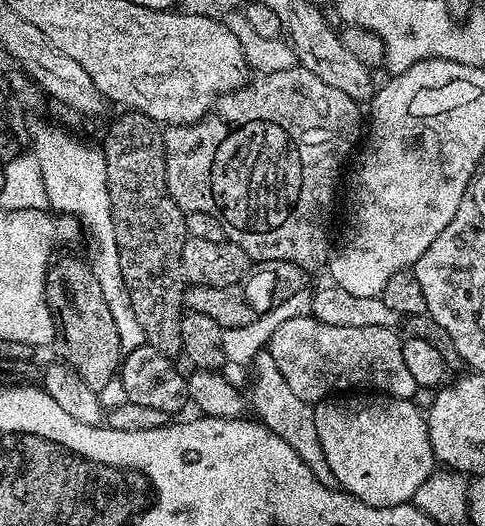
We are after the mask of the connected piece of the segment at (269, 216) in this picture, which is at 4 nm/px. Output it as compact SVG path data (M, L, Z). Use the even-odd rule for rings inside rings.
M301 65L292 69L284 69L280 73L263 74L253 81L247 82L241 90L232 91L221 96L215 102L206 118L196 123L187 123L185 127L167 126L164 131L163 143L166 150L167 187L168 193L182 207L184 212L209 213L216 217L220 225L224 225L224 233L229 242L240 245L244 253L248 253L251 261L292 261L300 265L307 273L314 273L327 266L332 254L330 248L330 218L334 215L334 194L338 191L338 178L342 175L342 166L350 154L355 154L360 140L364 135L364 111L360 108L359 100L350 99L348 93L340 93L340 89L332 89L325 81L320 81L316 73L308 73Z

